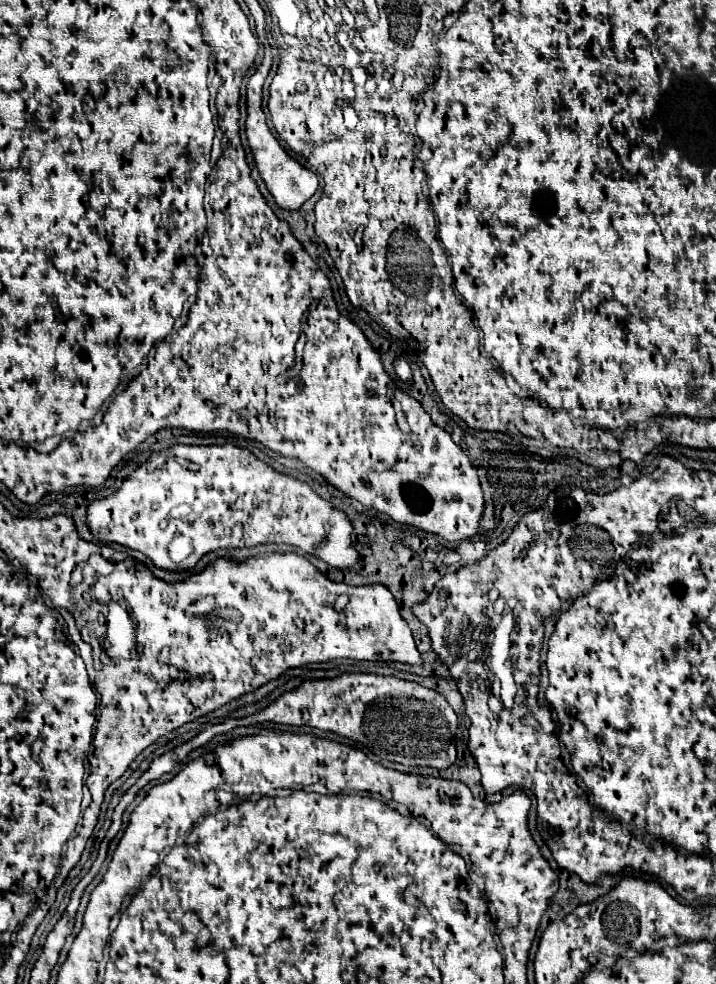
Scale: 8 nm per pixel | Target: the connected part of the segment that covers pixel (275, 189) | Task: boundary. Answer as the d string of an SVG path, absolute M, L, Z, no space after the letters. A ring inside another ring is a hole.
M264 57L262 65L254 71L254 75L248 81L248 87L246 87L246 111L248 111L248 117L246 117L246 135L248 135L250 147L252 147L254 159L258 163L258 169L262 173L262 179L266 181L266 187L272 193L276 205L282 207L282 209L296 211L296 209L300 209L316 193L316 189L318 189L318 177L310 169L302 167L296 159L292 159L286 153L286 149L276 141L276 137L270 133L270 129L266 125L266 115L262 111L262 85L264 85L264 79L266 79L266 75L270 71L270 65L272 65L272 59Z

